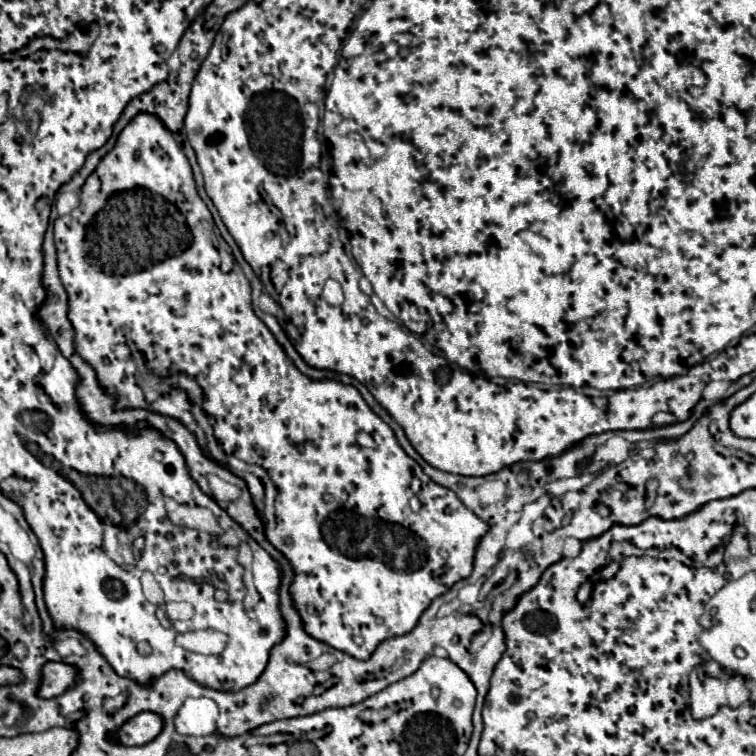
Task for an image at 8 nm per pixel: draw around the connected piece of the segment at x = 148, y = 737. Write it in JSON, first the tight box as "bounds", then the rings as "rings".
{"bounds":[116,711,164,745],"rings":[[[144,711],[132,717],[132,721],[126,721],[120,727],[120,733],[116,735],[116,739],[122,745],[146,745],[162,733],[162,727],[164,727],[164,721],[158,713]]]}

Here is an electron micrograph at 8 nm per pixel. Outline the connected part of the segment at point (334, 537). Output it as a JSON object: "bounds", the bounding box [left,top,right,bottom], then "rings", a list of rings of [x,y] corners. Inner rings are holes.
{"bounds":[54,113,488,659],"rings":[[[140,113],[140,117],[134,117],[126,125],[112,153],[100,161],[96,173],[84,183],[80,207],[70,215],[58,217],[54,223],[58,271],[64,289],[68,291],[68,317],[76,331],[76,351],[96,369],[104,389],[116,393],[116,407],[144,407],[176,417],[192,433],[196,433],[196,421],[190,413],[190,403],[184,391],[172,387],[154,403],[144,399],[144,391],[136,385],[136,363],[130,346],[134,345],[144,353],[150,367],[158,371],[172,367],[172,371],[182,371],[202,385],[206,395],[204,409],[212,417],[214,433],[224,453],[236,455],[246,463],[262,465],[278,487],[278,523],[268,541],[280,549],[296,569],[290,593],[304,629],[314,639],[328,643],[334,649],[346,651],[356,659],[368,659],[384,639],[410,633],[432,599],[444,595],[456,581],[470,577],[474,553],[480,539],[488,533],[488,523],[466,509],[454,491],[434,483],[422,467],[404,453],[390,425],[372,413],[356,387],[338,381],[308,381],[308,377],[292,365],[268,327],[254,315],[250,283],[242,269],[234,265],[230,273],[220,271],[220,255],[210,239],[210,227],[206,225],[214,225],[214,219],[196,191],[188,159],[172,133],[168,133],[156,117]],[[136,187],[160,193],[170,205],[176,205],[178,213],[184,217],[184,225],[174,221],[174,227],[170,225],[168,231],[168,215],[164,215],[164,219],[160,217],[160,227],[154,227],[152,231],[132,231],[132,259],[104,261],[96,269],[86,259],[84,241],[110,239],[112,227],[130,229],[128,191]],[[360,431],[370,433],[378,449],[360,447],[356,443],[356,433]],[[410,469],[414,469],[416,477],[422,481],[422,509],[418,513],[410,509]],[[324,491],[334,497],[332,503],[322,499]]]}

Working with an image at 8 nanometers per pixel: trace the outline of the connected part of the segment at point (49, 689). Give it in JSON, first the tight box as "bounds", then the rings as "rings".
{"bounds":[40,663,78,697],"rings":[[[46,663],[42,669],[40,697],[58,697],[78,681],[78,669],[70,663]]]}

